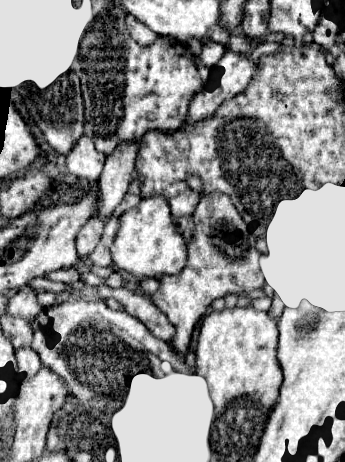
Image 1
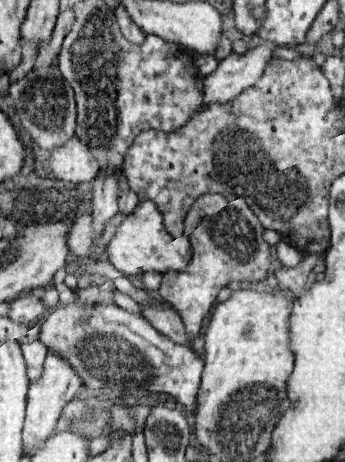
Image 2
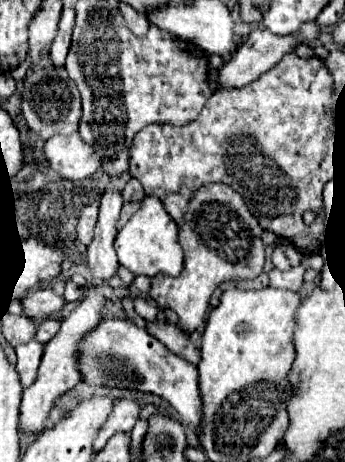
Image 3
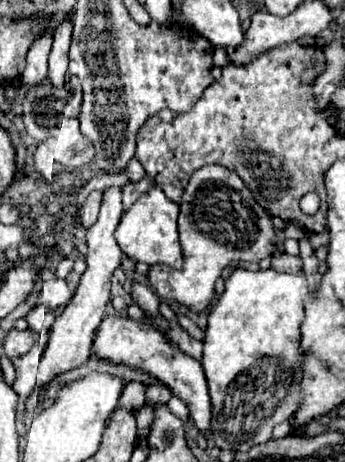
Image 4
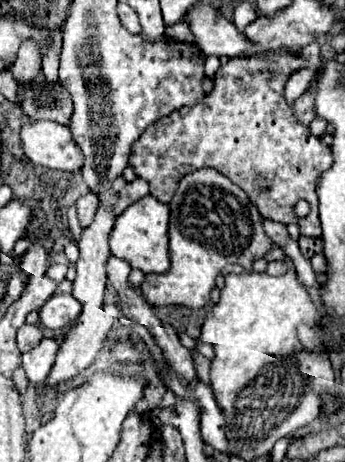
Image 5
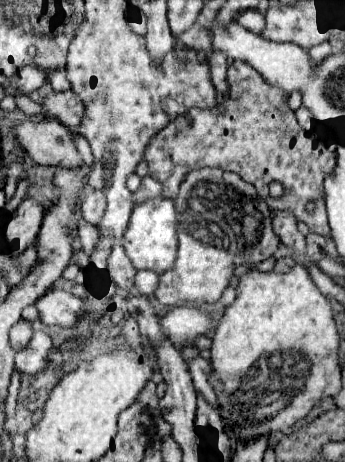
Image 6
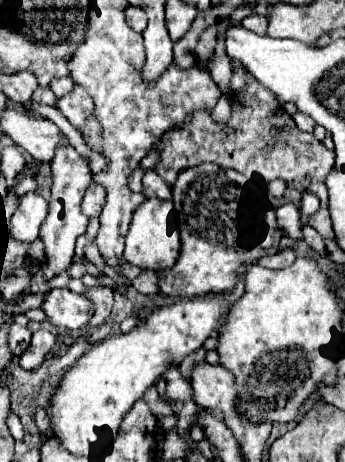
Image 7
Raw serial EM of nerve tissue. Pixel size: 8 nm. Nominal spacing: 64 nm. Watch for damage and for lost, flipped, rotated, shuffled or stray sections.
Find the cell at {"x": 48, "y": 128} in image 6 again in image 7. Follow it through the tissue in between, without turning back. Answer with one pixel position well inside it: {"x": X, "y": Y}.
{"x": 41, "y": 138}

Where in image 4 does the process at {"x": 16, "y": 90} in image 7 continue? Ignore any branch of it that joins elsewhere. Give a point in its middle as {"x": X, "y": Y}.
{"x": 36, "y": 72}

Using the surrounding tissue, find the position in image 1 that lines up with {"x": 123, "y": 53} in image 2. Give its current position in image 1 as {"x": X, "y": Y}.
{"x": 129, "y": 48}

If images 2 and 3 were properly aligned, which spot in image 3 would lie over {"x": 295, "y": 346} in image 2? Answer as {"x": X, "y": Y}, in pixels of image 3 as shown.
{"x": 289, "y": 351}

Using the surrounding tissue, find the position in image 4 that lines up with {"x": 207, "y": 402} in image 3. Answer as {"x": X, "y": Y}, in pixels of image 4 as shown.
{"x": 208, "y": 391}

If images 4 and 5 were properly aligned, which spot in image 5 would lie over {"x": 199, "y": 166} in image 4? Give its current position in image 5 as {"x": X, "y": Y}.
{"x": 191, "y": 174}

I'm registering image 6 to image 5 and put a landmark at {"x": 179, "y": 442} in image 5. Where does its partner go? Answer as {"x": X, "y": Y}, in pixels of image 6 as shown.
{"x": 172, "y": 439}

